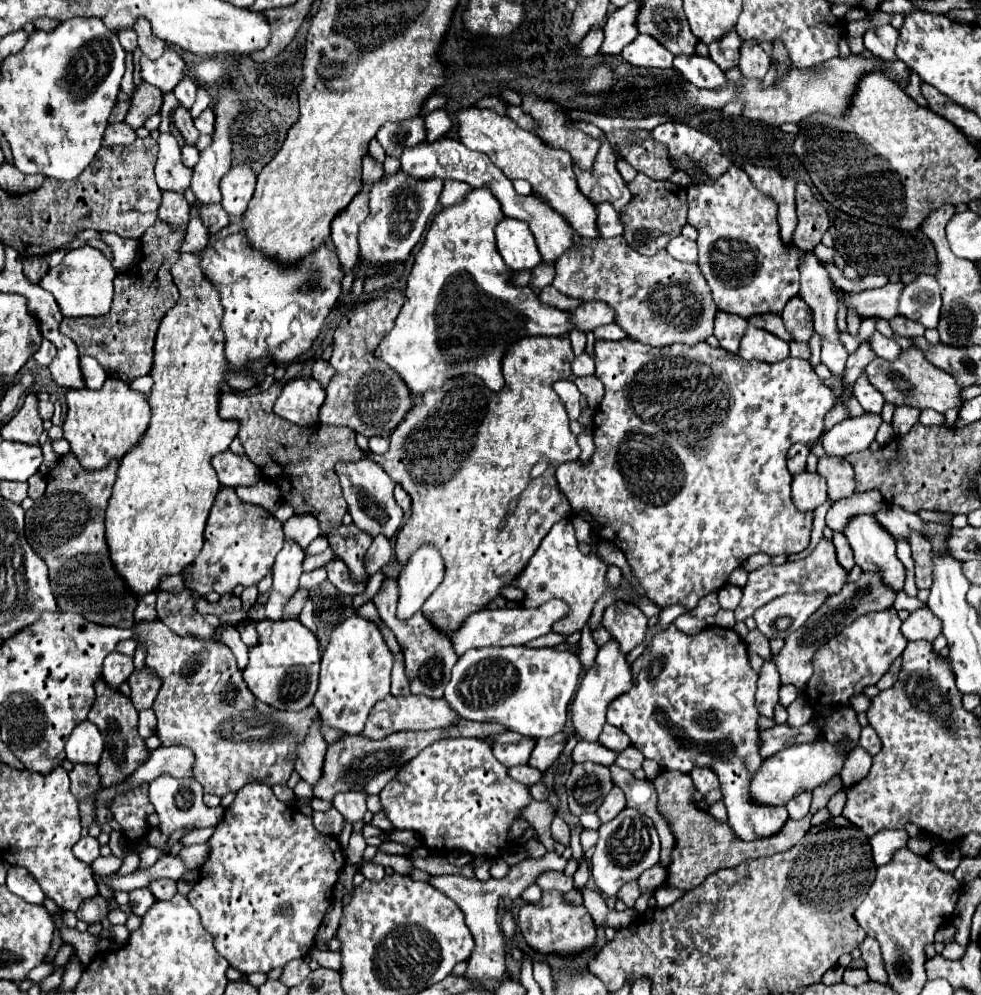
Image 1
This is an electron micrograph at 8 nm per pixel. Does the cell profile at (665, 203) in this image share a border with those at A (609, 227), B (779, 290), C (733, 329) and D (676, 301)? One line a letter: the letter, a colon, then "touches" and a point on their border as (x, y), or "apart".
A: touches (622, 223)
B: touches (687, 205)
C: apart
D: touches (638, 251)

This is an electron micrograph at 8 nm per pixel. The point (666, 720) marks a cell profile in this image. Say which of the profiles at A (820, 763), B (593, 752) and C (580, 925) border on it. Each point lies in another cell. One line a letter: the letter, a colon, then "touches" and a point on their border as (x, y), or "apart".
A: touches (748, 794)
B: apart
C: apart

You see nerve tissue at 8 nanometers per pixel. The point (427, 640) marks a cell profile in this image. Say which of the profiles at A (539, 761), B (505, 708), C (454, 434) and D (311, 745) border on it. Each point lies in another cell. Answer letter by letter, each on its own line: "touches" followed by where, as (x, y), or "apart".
A: apart
B: touches (450, 676)
C: touches (433, 623)
D: apart

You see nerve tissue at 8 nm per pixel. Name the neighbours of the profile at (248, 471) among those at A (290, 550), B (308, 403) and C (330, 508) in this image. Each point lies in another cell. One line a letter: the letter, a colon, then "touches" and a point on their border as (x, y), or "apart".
A: apart
B: apart
C: touches (253, 463)

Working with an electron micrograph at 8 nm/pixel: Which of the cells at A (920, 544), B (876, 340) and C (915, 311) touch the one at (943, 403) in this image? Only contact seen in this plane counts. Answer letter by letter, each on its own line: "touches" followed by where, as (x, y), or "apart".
A: apart
B: touches (889, 360)
C: apart

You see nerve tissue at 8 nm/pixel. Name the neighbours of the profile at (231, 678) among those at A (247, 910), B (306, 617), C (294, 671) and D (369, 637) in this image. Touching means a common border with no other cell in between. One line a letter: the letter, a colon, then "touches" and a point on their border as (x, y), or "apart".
A: touches (254, 782)
B: apart
C: touches (267, 703)
D: touches (316, 709)

